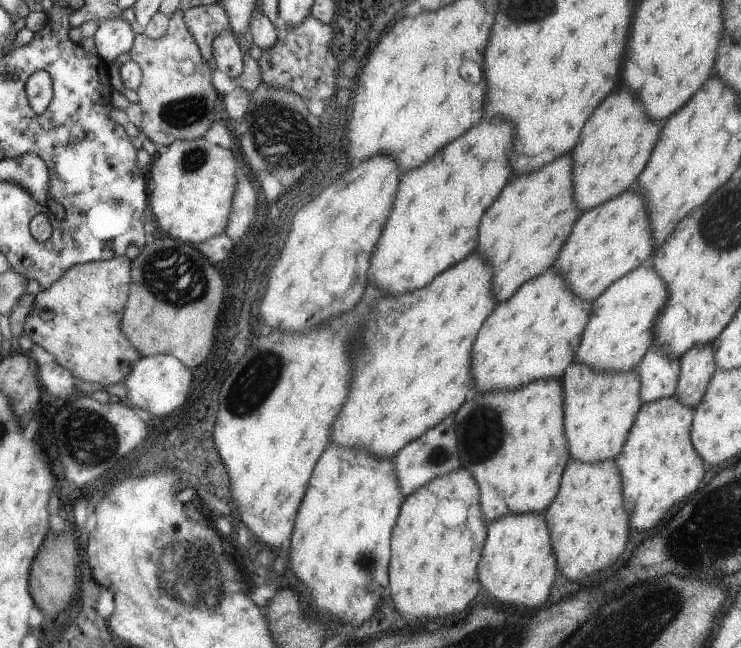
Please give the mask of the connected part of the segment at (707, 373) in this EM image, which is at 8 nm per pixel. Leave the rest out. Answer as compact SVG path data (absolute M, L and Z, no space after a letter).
M711 344L696 345L687 350L682 357L681 373L674 396L684 403L684 406L696 408L704 396L708 381L717 368L714 351Z

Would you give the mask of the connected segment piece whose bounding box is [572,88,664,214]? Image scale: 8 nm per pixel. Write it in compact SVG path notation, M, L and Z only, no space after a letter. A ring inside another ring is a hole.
M628 88L616 90L604 100L604 106L592 114L592 122L584 126L584 134L580 136L580 146L572 152L576 158L574 170L575 202L580 206L580 214L584 210L594 209L603 202L610 201L614 196L622 194L630 188L630 184L638 178L642 168L646 166L652 148L663 130L663 123L654 124L646 118L646 112L638 98Z

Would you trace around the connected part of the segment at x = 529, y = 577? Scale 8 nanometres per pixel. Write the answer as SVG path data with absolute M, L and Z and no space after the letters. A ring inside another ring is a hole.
M508 514L500 522L492 522L488 546L484 546L484 562L480 562L480 582L500 604L536 608L550 596L556 578L556 558L550 546L550 532L542 514Z

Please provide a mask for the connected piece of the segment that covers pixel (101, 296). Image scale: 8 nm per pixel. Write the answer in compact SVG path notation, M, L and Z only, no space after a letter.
M126 255L71 266L58 281L35 296L33 309L25 319L23 332L34 344L39 344L46 352L53 354L60 366L81 381L102 384L104 387L124 382L142 358L139 350L132 346L131 339L122 329L124 309L129 297L128 286L130 286L130 260Z

